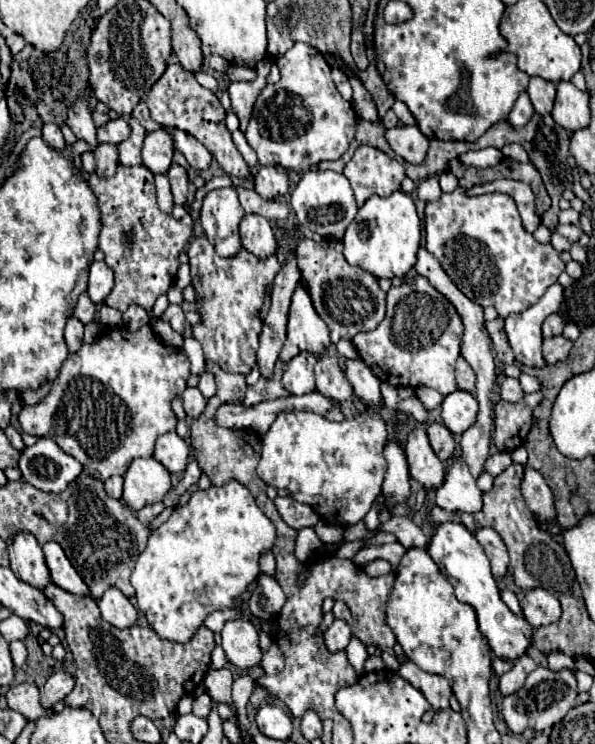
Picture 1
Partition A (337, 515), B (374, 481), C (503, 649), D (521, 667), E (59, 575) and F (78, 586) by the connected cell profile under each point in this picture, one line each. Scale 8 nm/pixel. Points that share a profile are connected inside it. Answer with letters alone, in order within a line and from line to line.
A B
C
D
E F

